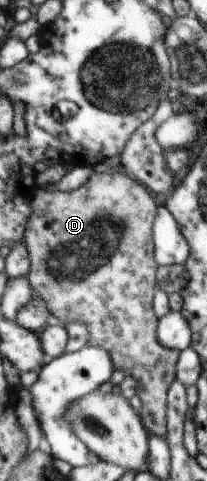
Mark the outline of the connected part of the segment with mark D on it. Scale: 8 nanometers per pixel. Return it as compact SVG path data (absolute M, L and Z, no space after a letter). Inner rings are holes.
M121 169L106 171L103 173L93 171L90 178L80 185L78 188L62 192L59 190L44 190L39 188L36 196L33 198L33 214L31 216L30 225L23 238L22 242L29 249L29 258L32 260L32 268L28 273L28 280L30 286L38 292L39 297L46 302L50 313L58 318L60 324L65 326L70 322L84 322L89 326L90 338L88 338L89 346L100 346L108 351L114 371L124 371L125 376L129 375L136 380L136 395L142 402L142 409L139 414L146 430L154 436L166 438L167 433L167 394L172 382L175 378L176 363L178 362L180 351L176 349L164 348L160 346L158 338L156 338L158 318L154 314L153 300L158 288L156 282L156 270L158 265L154 258L154 245L153 245L153 222L158 212L154 195L149 192L149 189L136 179L130 177L126 172Z

